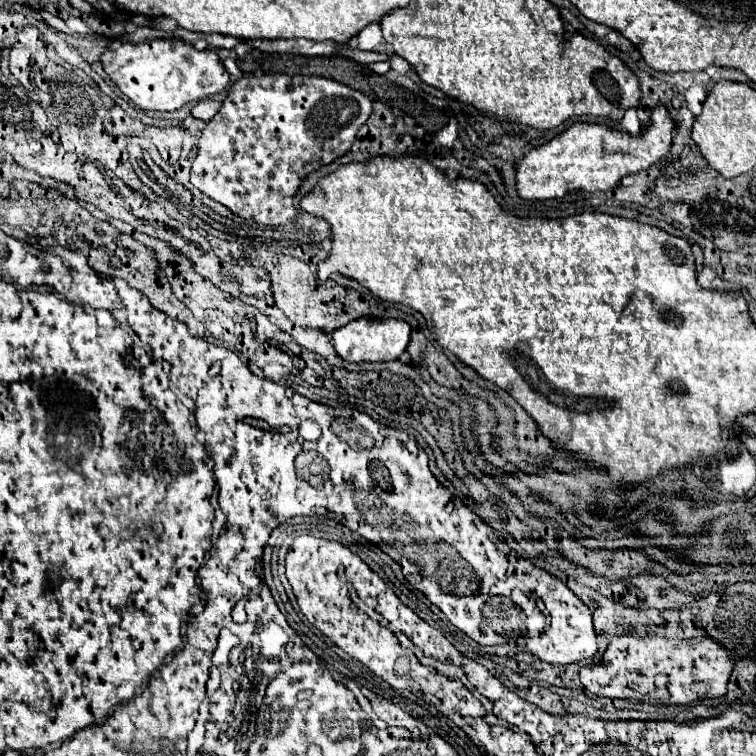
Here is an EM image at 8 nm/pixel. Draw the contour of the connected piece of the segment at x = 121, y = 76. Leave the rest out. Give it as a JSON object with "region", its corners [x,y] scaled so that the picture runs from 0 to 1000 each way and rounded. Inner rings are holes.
{"region":[[[237,49],[142,62],[134,73],[134,86],[171,134],[184,144],[200,147],[231,147],[239,139],[295,123],[306,112],[306,102],[284,67],[261,67]]]}

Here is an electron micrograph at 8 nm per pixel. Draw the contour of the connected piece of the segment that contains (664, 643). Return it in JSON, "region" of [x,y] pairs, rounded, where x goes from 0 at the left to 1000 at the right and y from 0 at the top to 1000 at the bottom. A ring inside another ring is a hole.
{"region":[[[811,843],[798,864],[798,877],[769,885],[769,903],[792,922],[829,925],[829,917],[848,917],[856,922],[866,914],[866,896],[880,890],[885,896],[882,914],[888,933],[914,933],[914,927],[935,922],[956,922],[962,901],[972,882],[972,866],[940,843],[927,845],[877,845],[877,843]]]}

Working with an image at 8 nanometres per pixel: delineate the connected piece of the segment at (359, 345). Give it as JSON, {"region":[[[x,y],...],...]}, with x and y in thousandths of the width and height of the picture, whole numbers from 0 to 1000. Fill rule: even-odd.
{"region":[[[475,419],[456,433],[446,435],[440,443],[440,456],[448,472],[459,480],[480,480],[480,478],[517,478],[528,475],[528,470],[538,462],[544,448],[544,430],[530,422],[485,422]]]}

